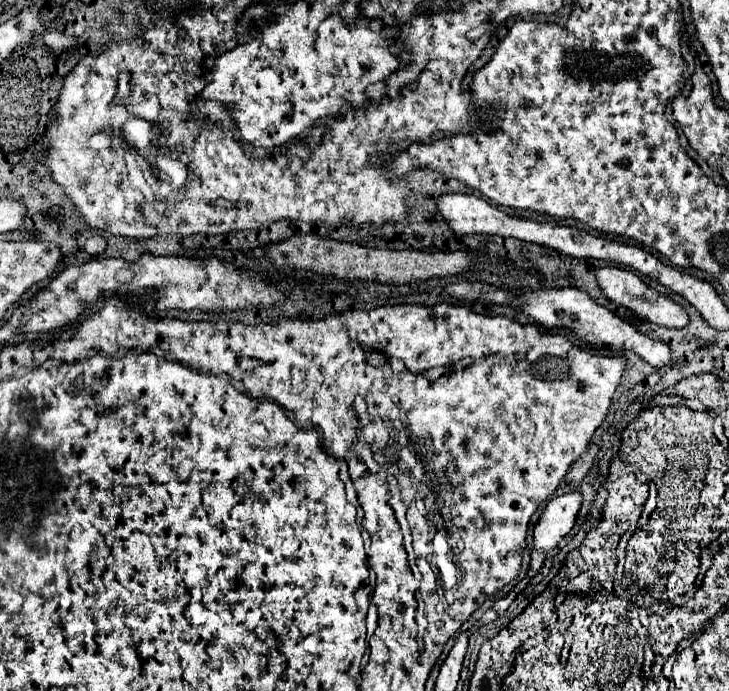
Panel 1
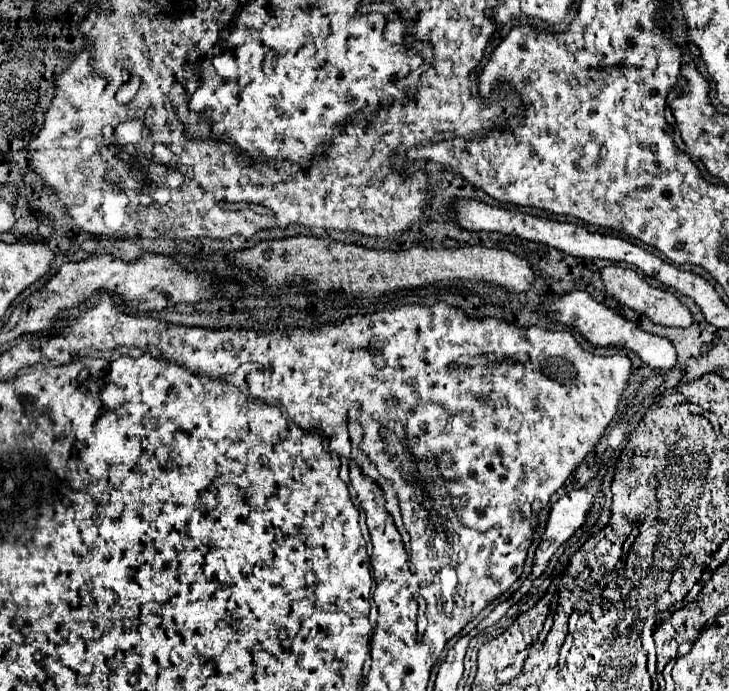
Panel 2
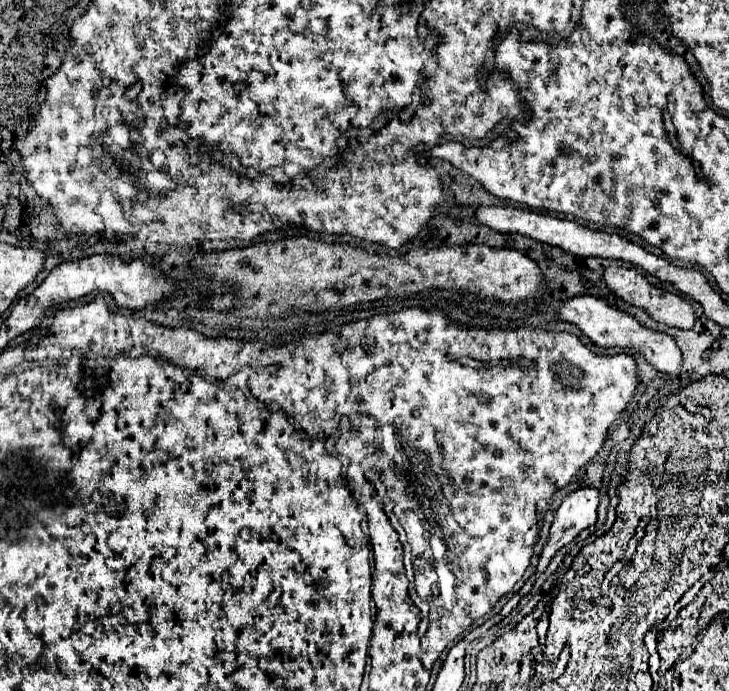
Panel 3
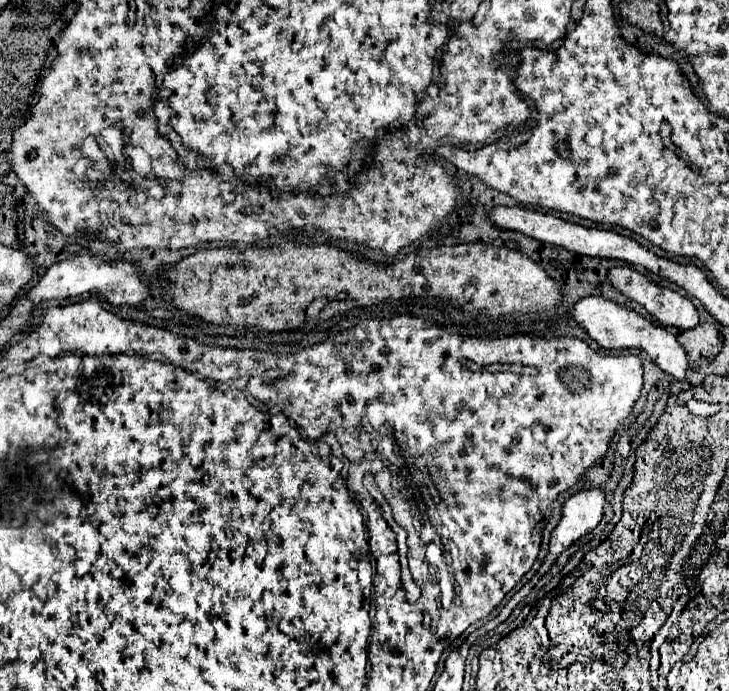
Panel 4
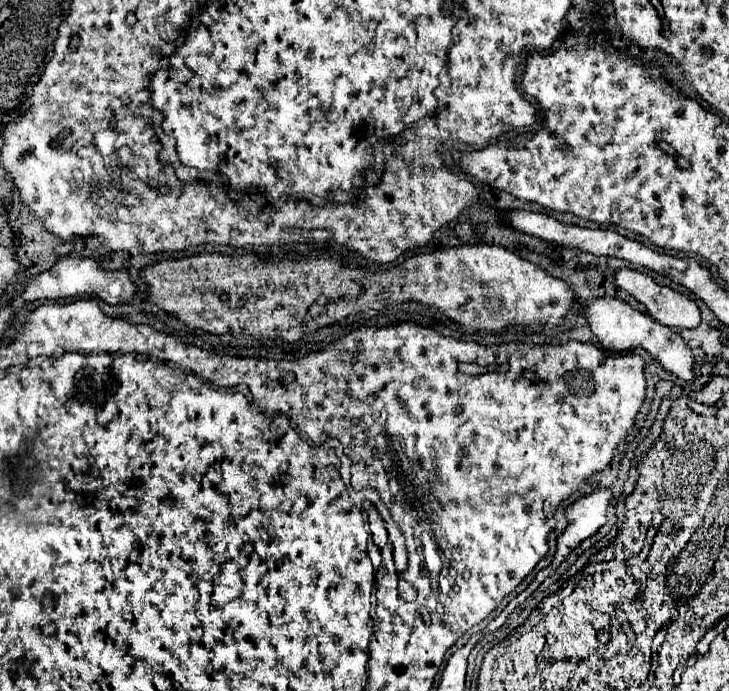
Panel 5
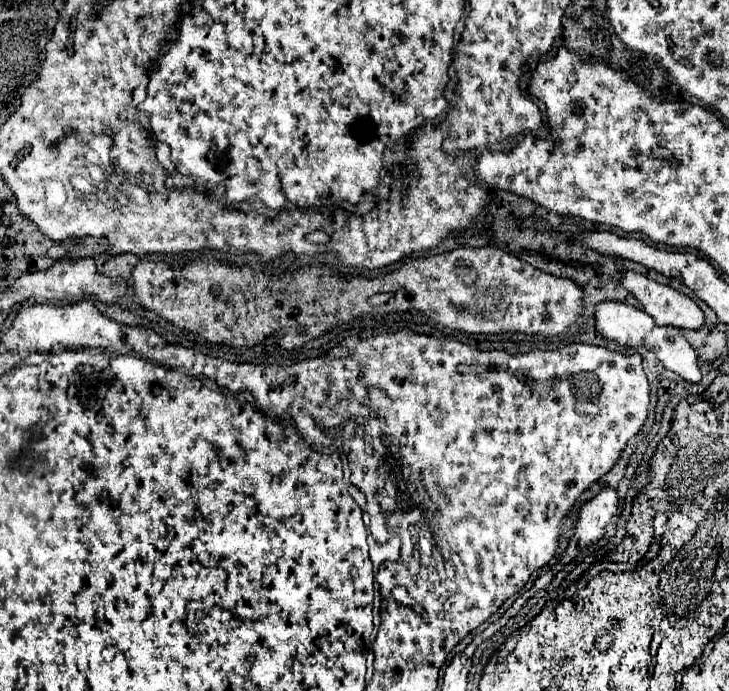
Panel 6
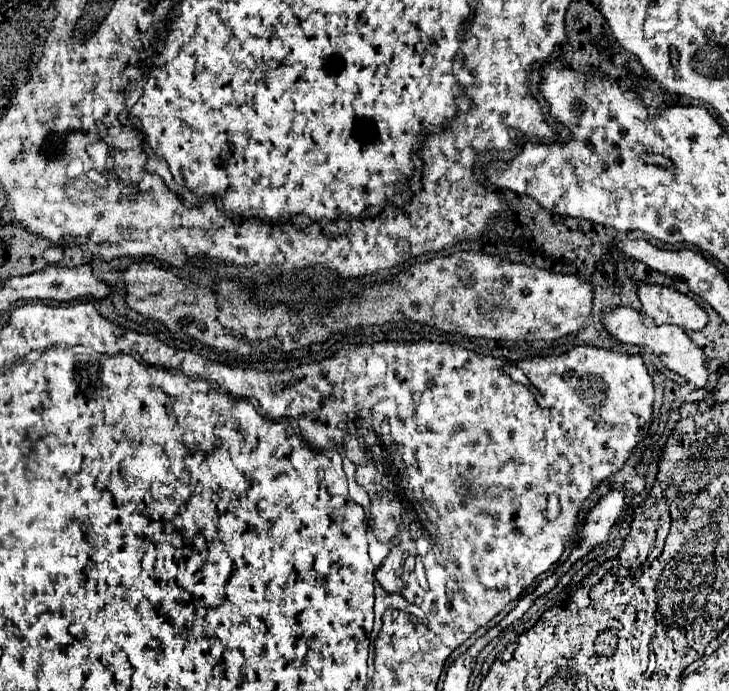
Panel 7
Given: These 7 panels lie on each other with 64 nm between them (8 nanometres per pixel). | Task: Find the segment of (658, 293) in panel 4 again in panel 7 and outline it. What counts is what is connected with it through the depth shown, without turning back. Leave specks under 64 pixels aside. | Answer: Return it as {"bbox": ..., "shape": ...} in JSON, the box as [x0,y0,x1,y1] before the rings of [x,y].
{"bbox":[636,282,708,330],"shape":[[[636,282],[642,310],[656,320],[656,324],[676,324],[688,330],[702,330],[708,324],[708,314],[686,294],[674,288]]]}

